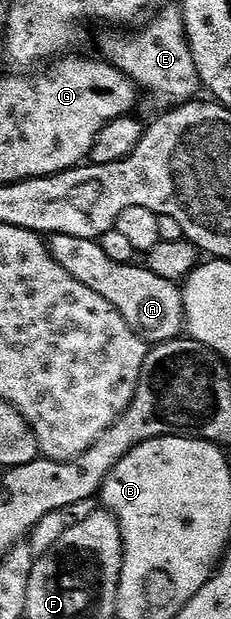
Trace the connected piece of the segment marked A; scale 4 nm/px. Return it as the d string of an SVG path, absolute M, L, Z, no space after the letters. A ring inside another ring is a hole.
M55 234L47 241L48 252L70 274L90 286L98 298L106 298L122 318L133 328L136 335L142 337L149 345L164 344L175 340L182 332L182 288L179 283L158 278L146 266L136 268L135 263L119 264L106 255L99 242L86 238L70 238L70 234Z

